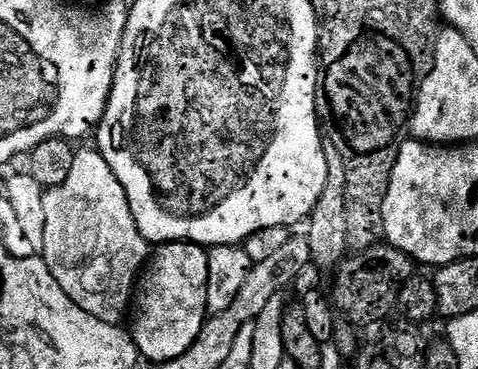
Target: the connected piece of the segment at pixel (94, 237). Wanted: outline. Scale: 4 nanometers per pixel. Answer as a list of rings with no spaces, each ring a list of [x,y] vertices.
[[[81,148],[77,150],[75,164],[71,164],[71,176],[67,176],[67,180],[63,180],[63,184],[55,189],[45,190],[44,195],[43,240],[39,243],[39,254],[51,276],[55,276],[63,292],[67,292],[67,296],[79,304],[83,312],[104,322],[120,323],[125,309],[128,306],[130,309],[135,283],[151,254],[151,244],[135,224],[127,192],[123,192],[123,184],[119,184],[115,172],[111,172],[100,150]]]

